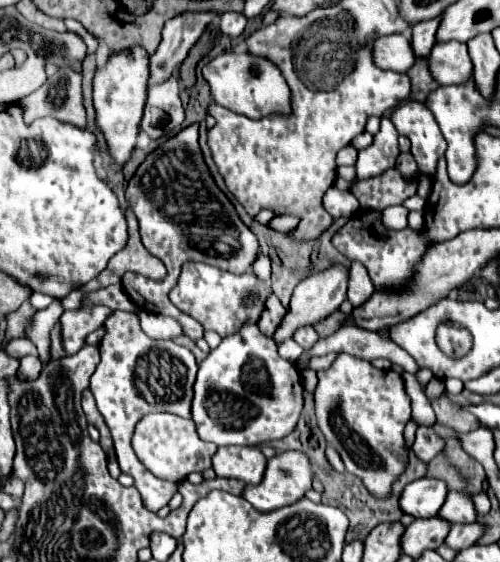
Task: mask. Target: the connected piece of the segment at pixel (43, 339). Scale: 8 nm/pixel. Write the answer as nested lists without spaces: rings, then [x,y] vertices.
[[[55,299],[47,309],[37,311],[31,319],[29,319],[29,327],[25,331],[27,339],[35,343],[37,351],[39,351],[39,359],[43,363],[49,361],[51,357],[51,341],[49,341],[49,331],[55,327],[55,323],[59,321],[59,317],[63,315],[63,305],[59,299]]]

